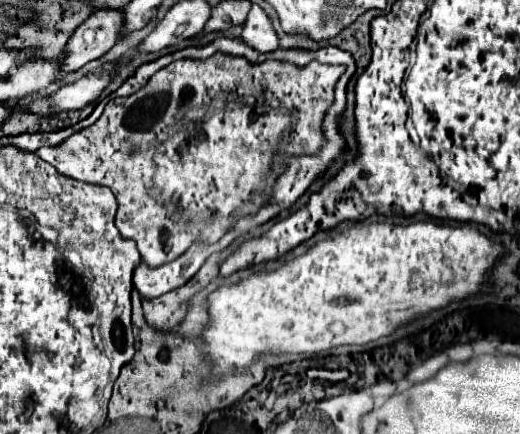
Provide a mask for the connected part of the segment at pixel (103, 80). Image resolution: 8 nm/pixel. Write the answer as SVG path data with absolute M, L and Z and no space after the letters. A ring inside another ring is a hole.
M87 74L85 78L77 80L75 84L69 84L61 88L59 92L51 94L47 100L37 100L27 106L29 112L35 114L51 114L51 112L61 112L61 110L77 110L83 108L85 104L93 102L101 90L109 84L109 74Z

